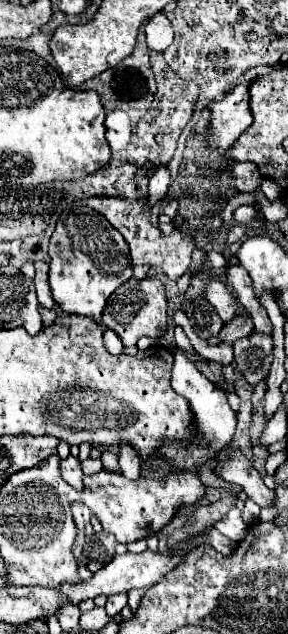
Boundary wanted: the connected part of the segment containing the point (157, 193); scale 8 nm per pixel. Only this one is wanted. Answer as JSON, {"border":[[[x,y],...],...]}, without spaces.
{"border":[[[158,165],[154,175],[150,177],[150,185],[148,185],[148,203],[154,205],[156,201],[164,199],[170,187],[170,171],[166,165]]]}

